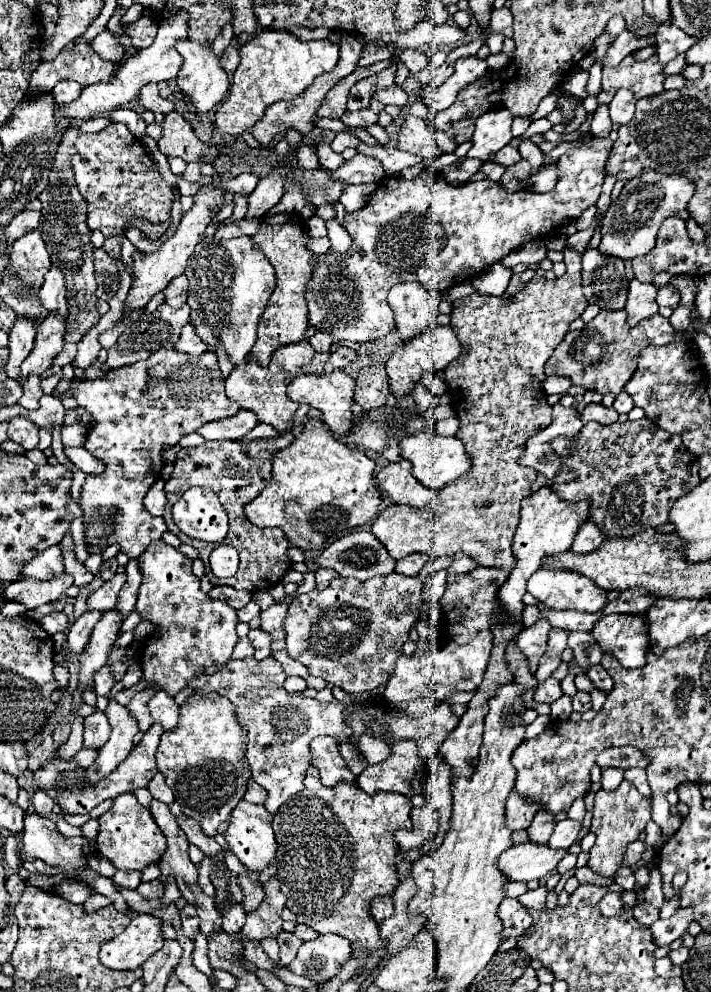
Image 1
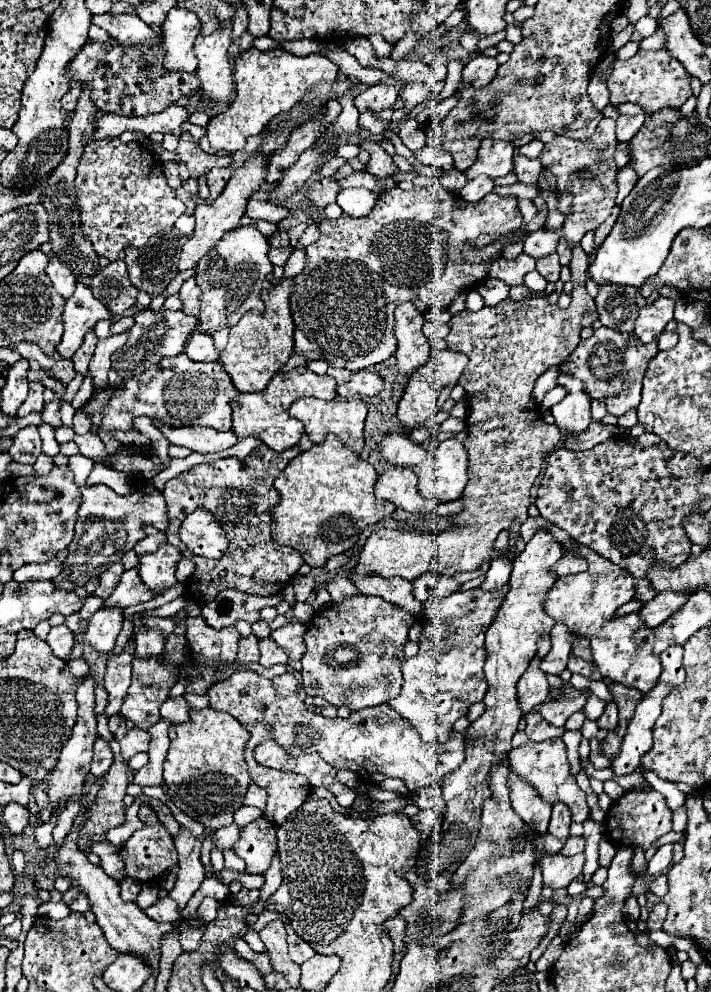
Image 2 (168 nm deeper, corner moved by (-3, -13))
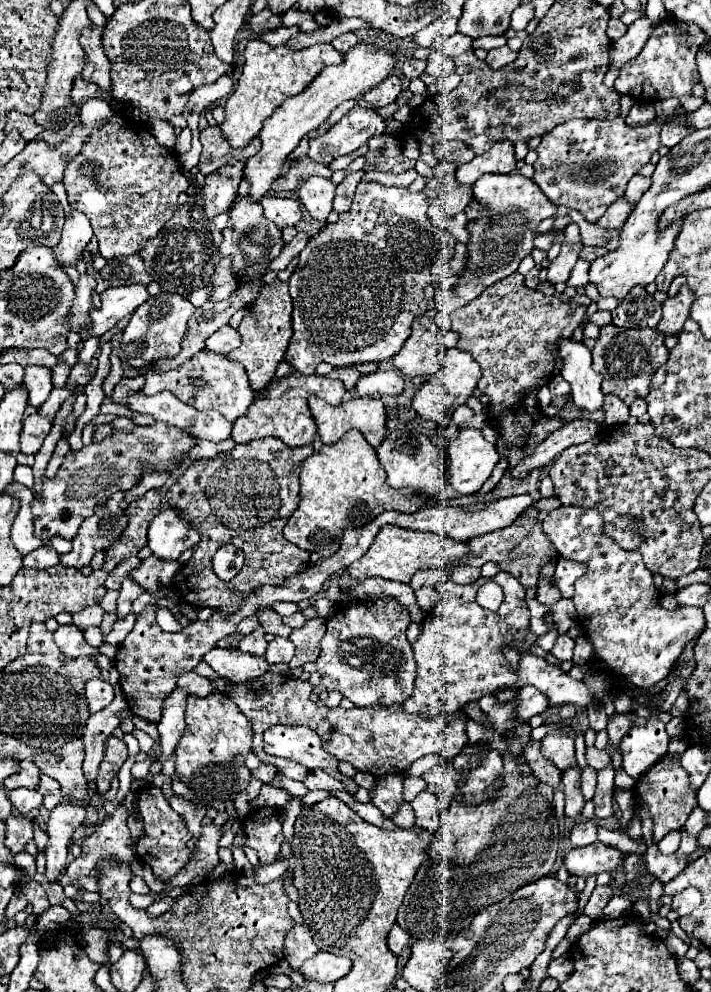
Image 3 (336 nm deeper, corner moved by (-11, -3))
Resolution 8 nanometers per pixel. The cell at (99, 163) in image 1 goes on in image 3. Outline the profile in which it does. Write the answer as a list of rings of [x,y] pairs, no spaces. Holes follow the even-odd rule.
[[[116,115],[90,135],[84,149],[68,163],[64,187],[72,209],[84,213],[98,239],[98,251],[106,259],[134,255],[144,241],[156,237],[162,225],[178,209],[178,195],[188,189],[176,153],[156,143],[140,121]]]

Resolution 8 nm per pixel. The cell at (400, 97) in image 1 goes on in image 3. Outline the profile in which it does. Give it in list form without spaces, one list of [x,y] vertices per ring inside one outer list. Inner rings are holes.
[[[432,51],[432,55],[428,57],[428,67],[426,67],[426,75],[432,77],[444,77],[450,75],[454,71],[454,63],[448,55],[444,55],[442,51]]]

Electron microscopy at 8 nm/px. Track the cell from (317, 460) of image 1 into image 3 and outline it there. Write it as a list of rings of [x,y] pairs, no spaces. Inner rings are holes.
[[[352,429],[348,431],[340,441],[332,445],[322,445],[320,451],[312,453],[304,463],[300,471],[300,503],[298,509],[290,515],[284,537],[306,551],[316,551],[322,557],[330,557],[340,547],[338,537],[348,529],[358,529],[370,523],[374,517],[378,517],[382,511],[394,509],[400,513],[414,513],[426,505],[426,499],[422,495],[412,493],[410,489],[392,489],[386,485],[386,471],[380,467],[376,449],[366,443],[360,431]]]

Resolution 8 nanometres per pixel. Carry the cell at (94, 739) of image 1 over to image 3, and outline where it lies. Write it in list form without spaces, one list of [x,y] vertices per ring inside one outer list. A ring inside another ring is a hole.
[[[108,737],[104,743],[104,759],[100,763],[98,769],[98,777],[96,777],[96,785],[98,785],[98,793],[104,793],[110,789],[110,781],[112,777],[120,771],[122,763],[128,759],[128,749],[126,743],[122,739],[116,737]]]

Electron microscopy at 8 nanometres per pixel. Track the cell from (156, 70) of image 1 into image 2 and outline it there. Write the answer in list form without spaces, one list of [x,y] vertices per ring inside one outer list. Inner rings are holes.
[[[174,7],[170,9],[164,25],[164,49],[166,49],[166,69],[168,71],[188,71],[194,73],[198,67],[198,59],[192,51],[194,39],[200,33],[202,23],[196,13]]]

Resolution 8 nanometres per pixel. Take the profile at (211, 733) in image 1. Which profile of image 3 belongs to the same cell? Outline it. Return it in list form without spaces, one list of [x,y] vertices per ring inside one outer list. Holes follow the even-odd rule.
[[[220,691],[204,699],[190,695],[186,701],[186,731],[176,745],[176,775],[198,799],[234,801],[252,779],[252,771],[244,765],[250,745],[252,725],[236,703]]]

